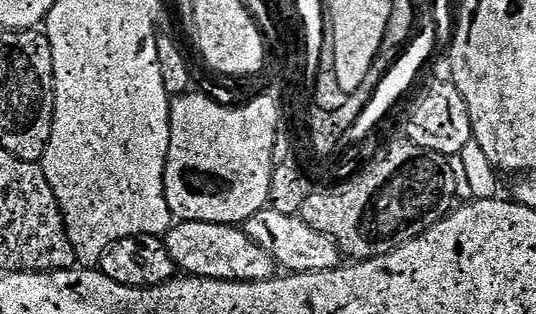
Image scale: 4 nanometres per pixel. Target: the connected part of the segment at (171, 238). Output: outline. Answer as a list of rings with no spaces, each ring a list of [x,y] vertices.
[[[187,219],[170,227],[164,241],[174,264],[193,277],[248,281],[272,279],[275,275],[272,256],[253,241],[244,229],[231,223],[204,223],[198,219]]]

